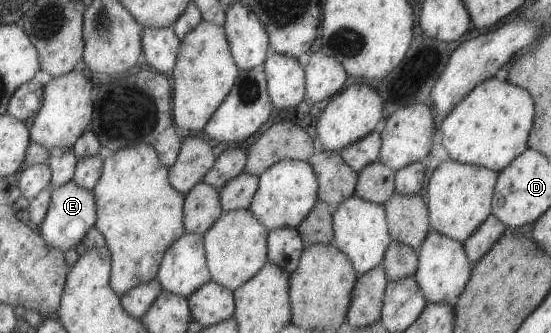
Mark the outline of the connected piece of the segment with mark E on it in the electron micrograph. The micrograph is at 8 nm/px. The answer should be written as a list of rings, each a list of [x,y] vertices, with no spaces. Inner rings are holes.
[[[74,179],[50,190],[49,209],[43,223],[38,228],[48,244],[65,253],[70,248],[76,248],[77,244],[82,242],[84,235],[95,225],[97,221],[95,196],[93,191],[76,184]]]

